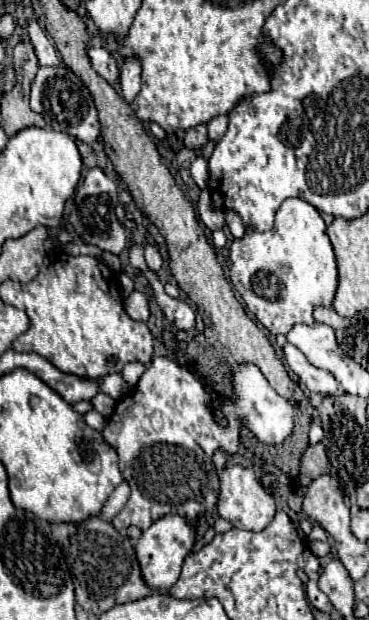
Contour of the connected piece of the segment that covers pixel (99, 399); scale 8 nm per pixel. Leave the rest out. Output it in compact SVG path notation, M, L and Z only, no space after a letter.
M100 391L98 395L94 395L90 401L92 401L94 409L96 409L98 413L102 413L106 419L112 415L114 405L116 405L116 403L114 403L114 399L112 399L112 397L108 397L108 395L106 395L106 393L102 393L102 391Z

